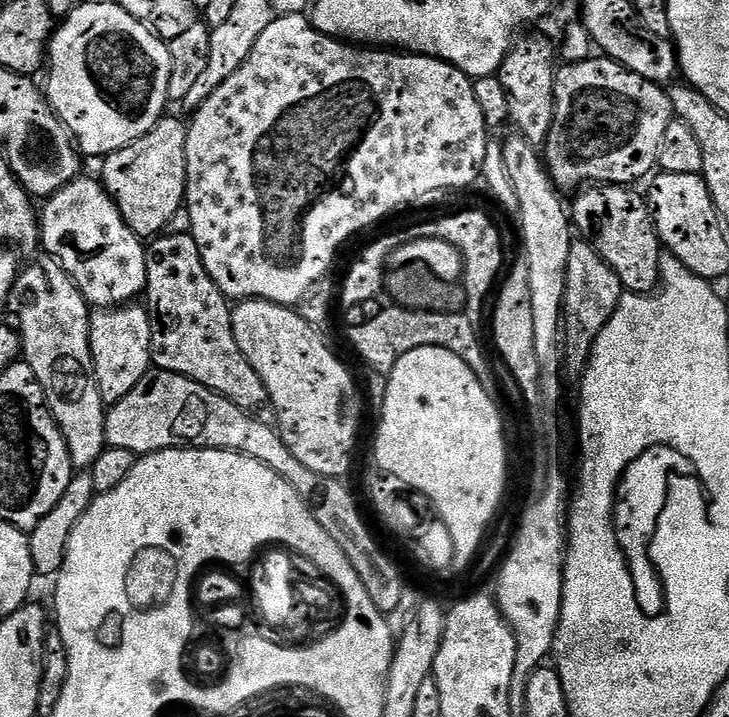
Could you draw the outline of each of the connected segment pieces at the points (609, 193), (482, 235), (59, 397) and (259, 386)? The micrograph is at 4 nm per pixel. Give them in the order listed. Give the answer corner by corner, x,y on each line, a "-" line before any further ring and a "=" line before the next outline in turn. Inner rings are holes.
605,184
588,186
575,193
576,201
570,204
570,220
575,231
591,242
596,253
616,271
620,284
629,292
652,294
659,289
662,245
652,220
652,209
647,199
628,186
=
456,212
453,216
440,216
437,220
428,218
423,223
424,232
428,232
425,240
445,240
462,254
464,259
462,283
466,297
466,315
471,320
483,321
483,316
484,319
486,316
484,299
487,298
488,291
490,291
489,296
493,291
501,275
500,267
504,264
504,244
500,241
500,232
496,229
495,222
484,212
-
492,283
494,283
493,288
=
43,259
34,261
25,272
23,269
17,275
14,286
10,290
8,312
20,319
18,331
23,359
34,370
34,374
44,391
44,397
48,399
48,408
52,411
52,416
64,436
73,469
84,468
84,470
88,470
98,458
98,454
102,454
106,447
104,439
106,405
96,385
96,375
92,369
92,351
90,350
90,334
88,333
90,305
87,298
70,278
70,274
57,260
=
187,231
171,232
155,237
146,248
146,307
152,318
153,365
159,371
190,378
240,408
267,409
270,403
266,386
238,350
229,297
206,274
198,242

